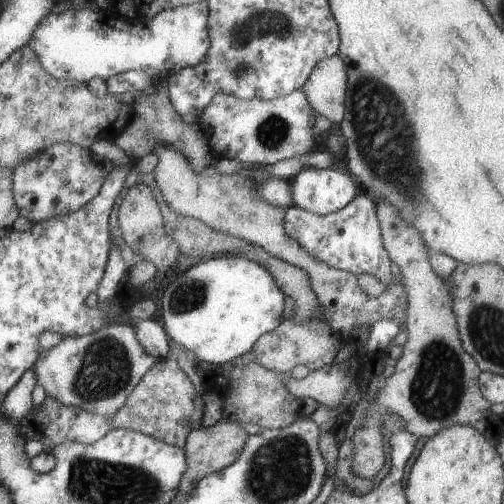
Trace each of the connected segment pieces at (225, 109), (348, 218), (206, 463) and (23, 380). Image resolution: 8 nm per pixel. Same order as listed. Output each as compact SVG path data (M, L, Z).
M302 86L285 96L269 100L257 97L240 99L233 95L217 93L206 108L202 110L197 124L203 124L205 128L211 130L208 144L217 157L262 166L291 157L297 158L311 150L311 146L315 144L315 138L311 140L311 121L313 121L311 114L313 114L313 107L310 105L309 99L306 98L306 92L302 89Z
M365 192L355 195L354 200L348 202L342 209L324 215L304 211L291 205L286 210L285 229L303 249L327 266L356 276L361 273L370 274L385 287L391 284L393 276L389 272L387 251L381 246L382 234L379 234L379 226L375 220L375 206L365 196Z
M219 419L208 427L191 430L183 446L187 468L178 482L177 496L184 499L185 495L188 495L203 477L229 466L242 452L247 436L240 422L225 419Z
M29 367L4 394L1 407L4 417L19 421L21 415L24 415L30 409L31 390L33 390L35 383L34 370Z

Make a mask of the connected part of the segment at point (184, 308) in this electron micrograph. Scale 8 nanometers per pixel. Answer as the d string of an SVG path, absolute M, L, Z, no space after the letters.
M219 255L187 267L165 288L161 320L171 344L187 350L192 359L221 364L251 350L263 333L282 320L283 291L259 263L241 255Z

